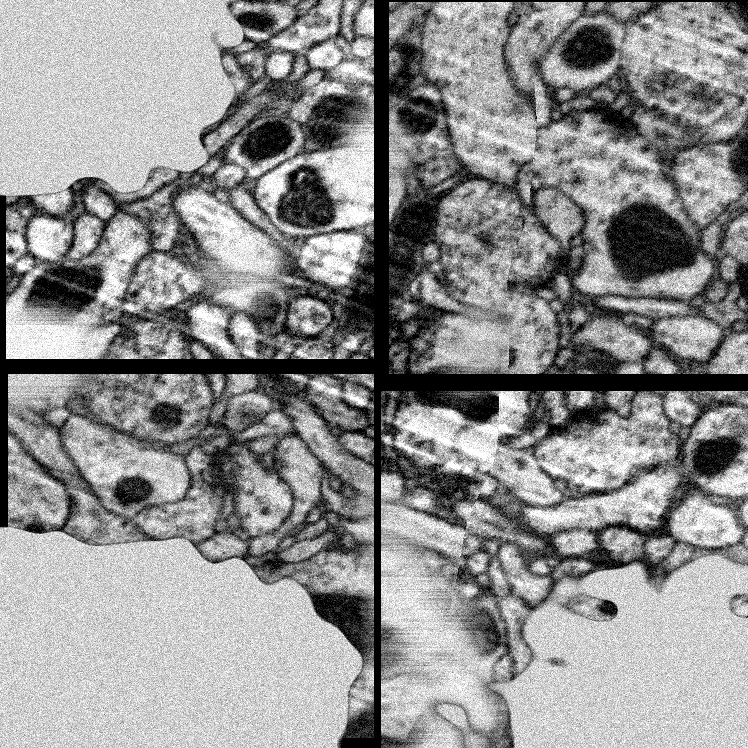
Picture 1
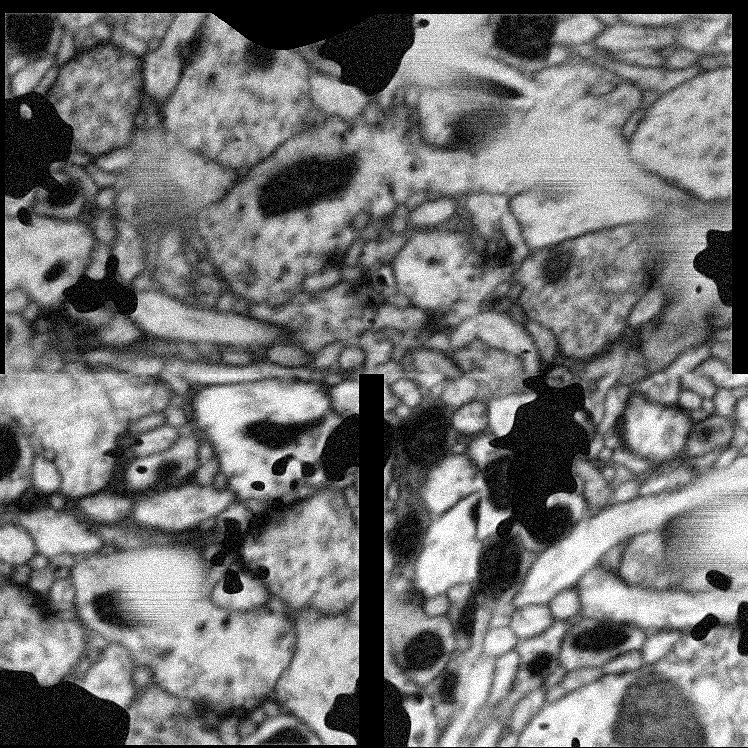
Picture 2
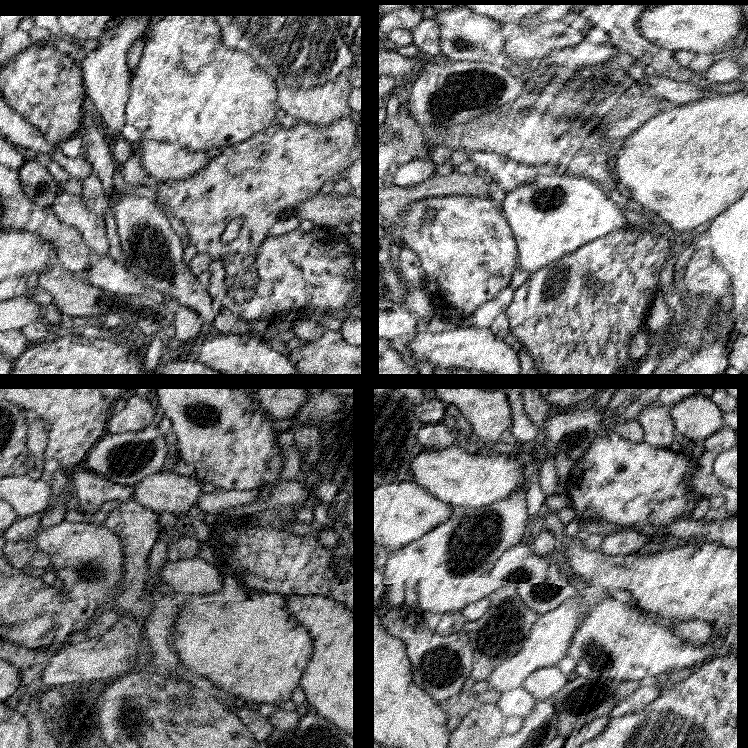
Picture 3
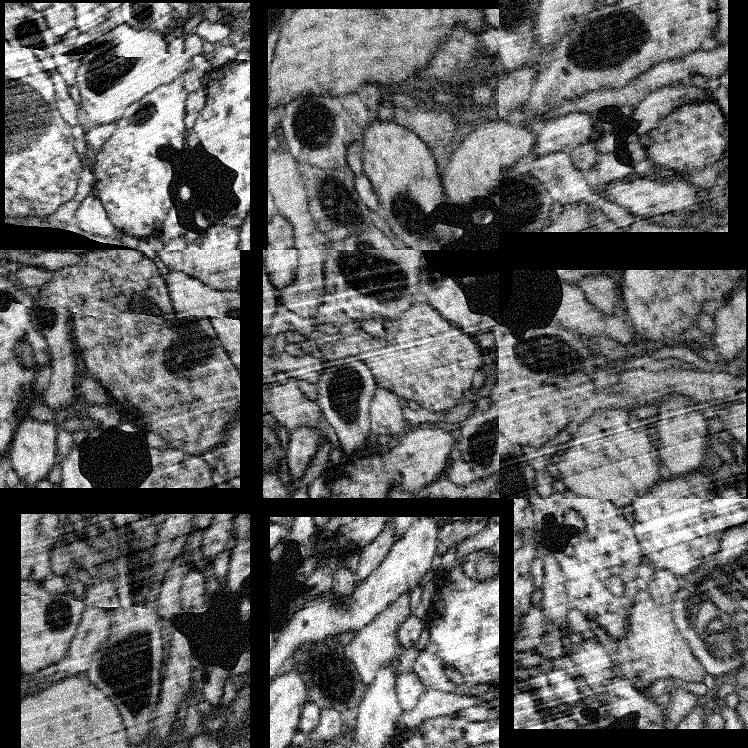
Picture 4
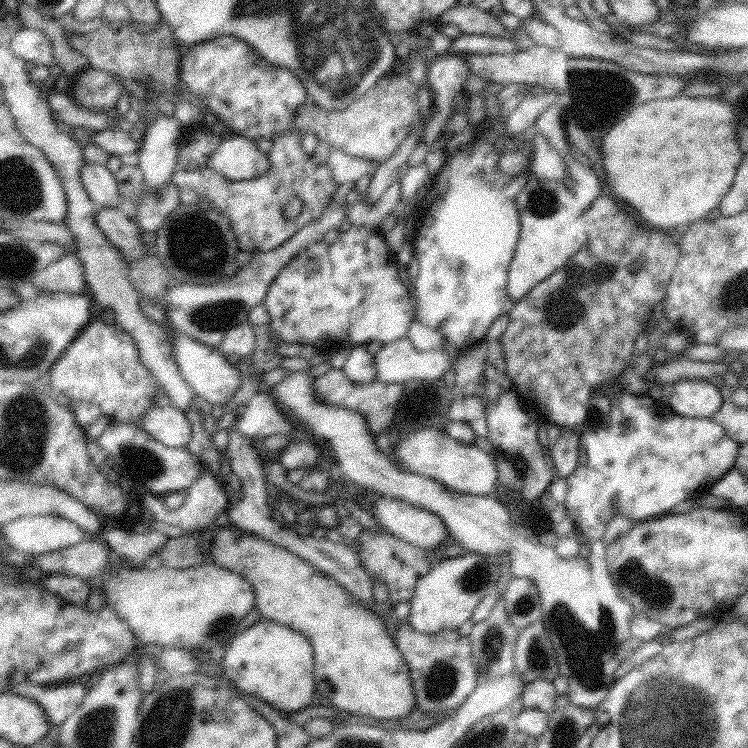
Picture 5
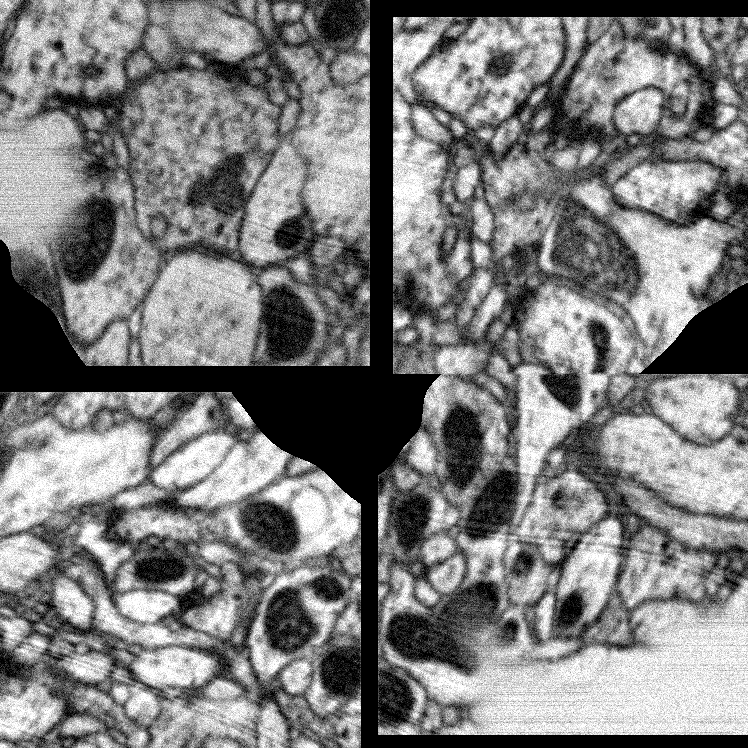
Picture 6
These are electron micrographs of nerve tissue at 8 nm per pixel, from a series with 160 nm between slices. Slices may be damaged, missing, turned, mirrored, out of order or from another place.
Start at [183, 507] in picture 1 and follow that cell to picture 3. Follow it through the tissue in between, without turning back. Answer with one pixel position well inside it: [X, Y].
[496, 167]

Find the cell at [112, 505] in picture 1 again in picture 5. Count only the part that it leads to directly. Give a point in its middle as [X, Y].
[554, 224]

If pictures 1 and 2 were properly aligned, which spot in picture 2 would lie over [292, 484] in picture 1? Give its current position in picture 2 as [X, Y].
[405, 297]

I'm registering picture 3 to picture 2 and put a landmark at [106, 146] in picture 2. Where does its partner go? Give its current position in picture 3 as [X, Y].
[59, 138]

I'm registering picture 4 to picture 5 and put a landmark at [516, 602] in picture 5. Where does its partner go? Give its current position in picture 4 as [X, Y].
[366, 235]

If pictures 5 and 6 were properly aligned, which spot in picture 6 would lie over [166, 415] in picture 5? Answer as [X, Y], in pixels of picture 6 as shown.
[146, 618]

